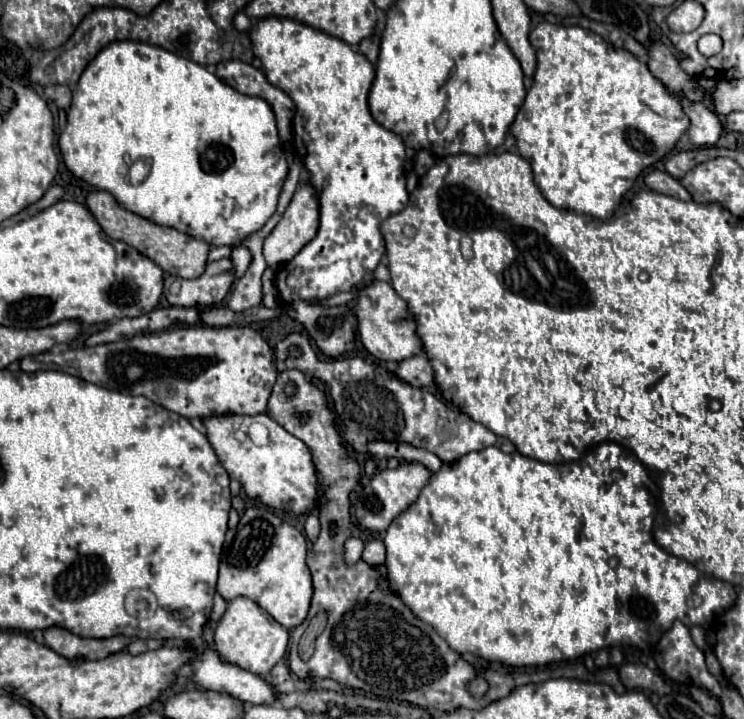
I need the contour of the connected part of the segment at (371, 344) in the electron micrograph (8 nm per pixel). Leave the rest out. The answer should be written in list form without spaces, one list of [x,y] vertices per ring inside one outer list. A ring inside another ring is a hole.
[[[375,280],[371,286],[361,290],[357,296],[357,318],[361,340],[369,354],[373,354],[377,360],[395,364],[423,352],[423,342],[417,332],[415,316],[409,312],[407,302],[393,290],[391,284]]]

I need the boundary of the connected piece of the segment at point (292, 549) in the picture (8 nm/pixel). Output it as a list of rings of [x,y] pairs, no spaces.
[[[247,508],[237,524],[237,534],[227,550],[223,550],[219,564],[217,592],[223,600],[245,596],[267,610],[287,630],[299,626],[311,604],[311,574],[305,564],[307,542],[303,534],[291,524],[277,518],[267,508]]]

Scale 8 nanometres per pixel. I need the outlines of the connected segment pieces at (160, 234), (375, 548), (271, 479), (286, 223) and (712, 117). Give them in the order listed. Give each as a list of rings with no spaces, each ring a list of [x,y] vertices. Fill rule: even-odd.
[[[99,190],[87,196],[87,208],[91,210],[91,214],[95,216],[95,220],[99,222],[99,226],[103,228],[103,232],[113,238],[113,240],[121,240],[133,248],[137,248],[143,256],[147,256],[149,260],[153,260],[157,266],[161,266],[167,274],[173,276],[181,276],[181,278],[199,278],[205,272],[207,266],[207,256],[211,246],[207,242],[201,242],[185,232],[173,230],[171,226],[159,226],[147,218],[141,218],[129,210],[125,210],[115,198],[113,194]]]
[[[371,540],[371,542],[367,542],[361,558],[363,558],[367,564],[373,564],[373,566],[383,564],[383,562],[385,562],[385,546],[383,546],[383,542],[381,542],[381,540]]]
[[[267,414],[209,416],[203,420],[203,424],[207,426],[207,438],[219,462],[225,466],[229,478],[241,478],[241,484],[249,498],[255,498],[265,506],[295,514],[307,514],[317,506],[321,494],[309,446],[305,446],[305,442],[301,442],[297,436],[289,434],[283,426],[273,422]],[[251,424],[264,425],[271,434],[271,442],[266,445],[253,444],[247,436],[247,428]]]
[[[301,184],[299,190],[295,192],[293,200],[289,202],[287,210],[283,212],[281,220],[277,222],[277,226],[271,230],[271,234],[263,242],[263,256],[267,260],[267,266],[273,272],[277,272],[281,266],[285,266],[317,234],[317,228],[319,228],[319,206],[317,206],[315,190],[309,184]]]
[[[681,98],[681,106],[683,112],[691,118],[691,128],[689,128],[691,142],[695,146],[715,146],[723,134],[723,124],[719,116],[703,102],[691,102],[687,98]]]

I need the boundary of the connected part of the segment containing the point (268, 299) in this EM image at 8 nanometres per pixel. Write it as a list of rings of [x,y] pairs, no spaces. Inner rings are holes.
[[[269,268],[263,274],[263,306],[267,306],[267,308],[277,306],[277,290],[273,284],[273,272]]]

